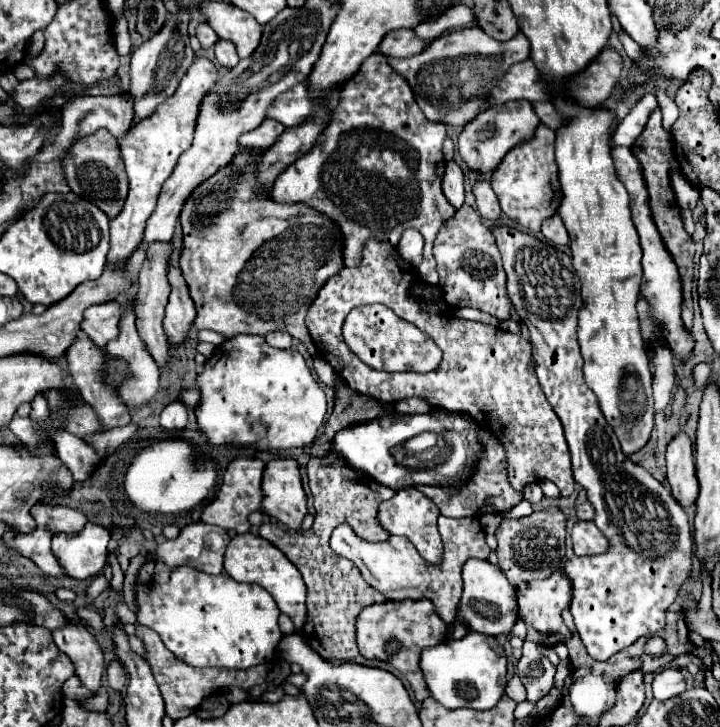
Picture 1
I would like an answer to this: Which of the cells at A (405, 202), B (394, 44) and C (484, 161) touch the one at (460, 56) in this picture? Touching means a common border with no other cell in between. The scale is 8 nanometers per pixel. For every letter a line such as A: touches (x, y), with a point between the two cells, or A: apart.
A: touches (413, 94)
B: touches (413, 54)
C: touches (474, 116)

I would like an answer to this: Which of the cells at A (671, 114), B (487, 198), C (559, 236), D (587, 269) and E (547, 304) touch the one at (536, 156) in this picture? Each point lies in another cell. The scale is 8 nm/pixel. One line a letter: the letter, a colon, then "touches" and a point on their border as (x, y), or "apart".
A: apart
B: touches (495, 193)
C: touches (546, 218)
D: touches (557, 173)
E: touches (527, 232)

